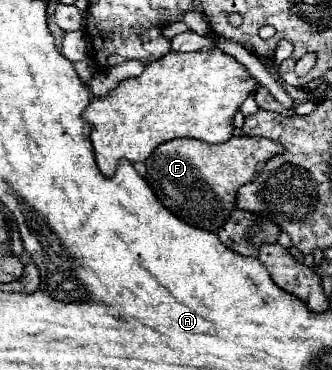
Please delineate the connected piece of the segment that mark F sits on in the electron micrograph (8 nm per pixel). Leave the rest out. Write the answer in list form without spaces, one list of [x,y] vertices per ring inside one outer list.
[[[232,136],[224,144],[208,144],[192,138],[174,138],[160,144],[146,160],[146,182],[156,198],[190,226],[218,232],[236,208],[238,188],[252,182],[268,158],[284,152],[278,142],[258,136]]]

